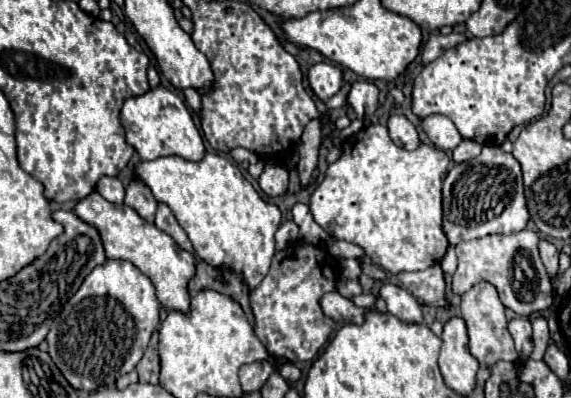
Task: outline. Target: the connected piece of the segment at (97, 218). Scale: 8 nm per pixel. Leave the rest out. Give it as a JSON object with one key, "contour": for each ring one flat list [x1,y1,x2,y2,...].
{"contour":[[92,192,92,194,88,194,88,198,82,198,80,202,76,202,72,212,82,222,94,226,100,232,100,238,102,238,102,244,104,244,104,250,106,250,106,258,128,260,146,278,150,278,150,282,156,288,156,296,158,296,160,304,168,312,170,310,182,310,182,312,188,310,188,304,190,304,188,280,196,272,194,254,176,246,176,242,168,234,160,232,154,224,144,222,144,218,140,218,130,206,112,204,112,202,104,200,98,192]]}

